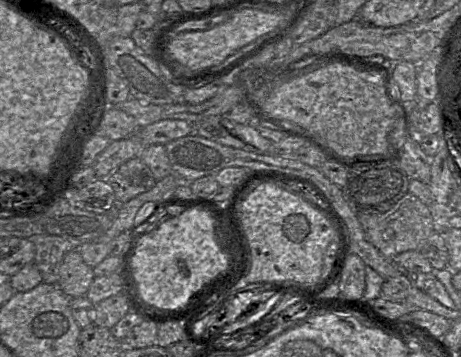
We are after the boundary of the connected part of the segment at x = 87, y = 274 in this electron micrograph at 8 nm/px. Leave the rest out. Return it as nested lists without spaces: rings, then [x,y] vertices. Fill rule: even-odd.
[[[74,249],[63,258],[57,285],[69,298],[84,297],[94,278],[93,268]]]

